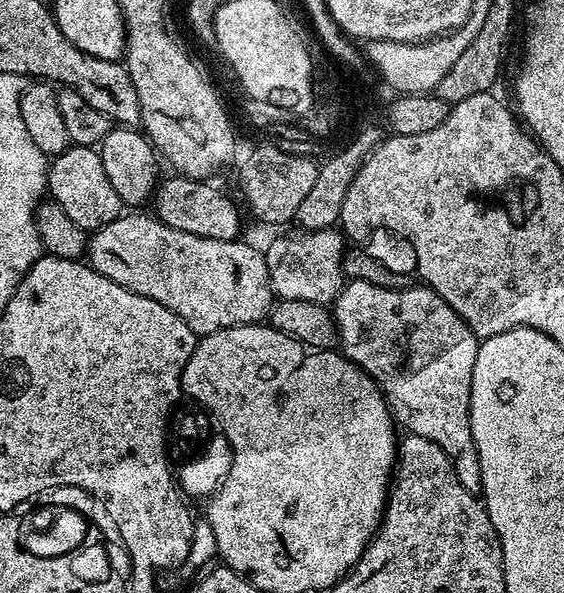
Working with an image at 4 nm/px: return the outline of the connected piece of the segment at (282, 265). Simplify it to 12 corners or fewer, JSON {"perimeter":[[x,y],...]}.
{"perimeter":[[295,231],[263,251],[277,299],[332,304],[346,236]]}

